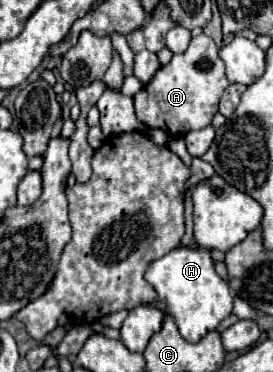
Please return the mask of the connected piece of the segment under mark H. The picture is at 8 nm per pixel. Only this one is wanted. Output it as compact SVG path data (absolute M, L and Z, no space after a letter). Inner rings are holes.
M176 248L166 256L154 260L148 266L144 278L156 290L158 300L166 304L182 338L188 342L198 342L208 332L216 330L216 326L232 312L230 288L216 274L212 256L206 248L198 248L198 250Z

